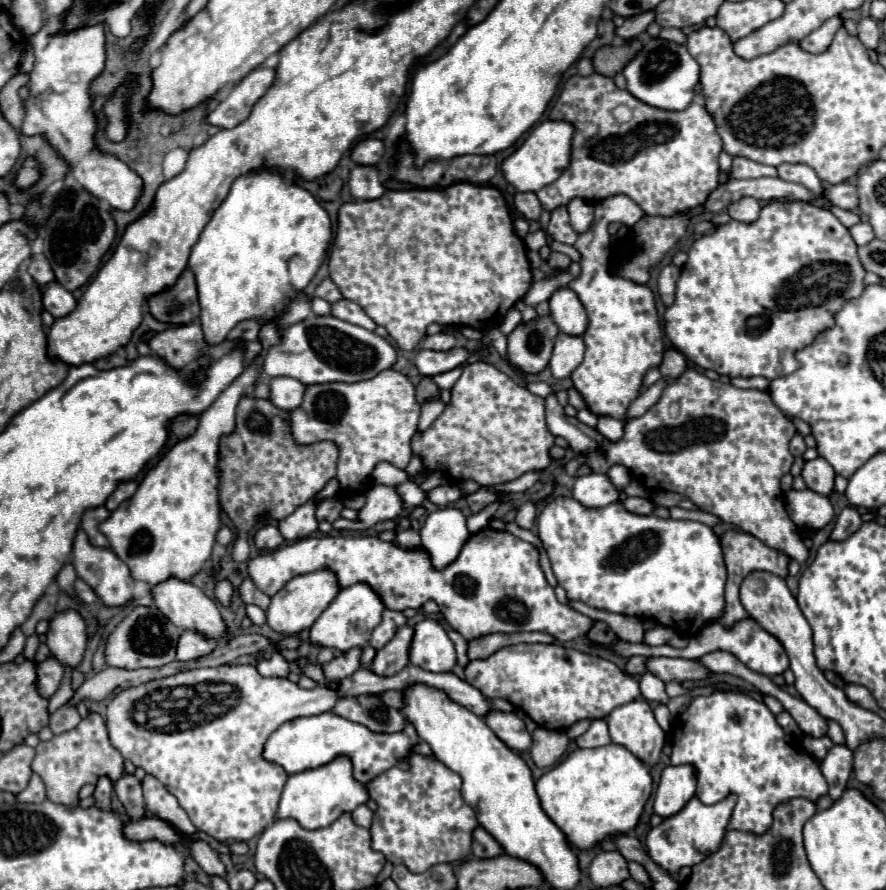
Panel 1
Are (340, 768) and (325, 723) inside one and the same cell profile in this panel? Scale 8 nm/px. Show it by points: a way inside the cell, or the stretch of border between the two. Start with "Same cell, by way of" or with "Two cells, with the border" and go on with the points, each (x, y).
Two cells, with the border (289, 775), (320, 768), (320, 766), (325, 766), (336, 758), (346, 757), (352, 763), (352, 776), (362, 786), (366, 787)

